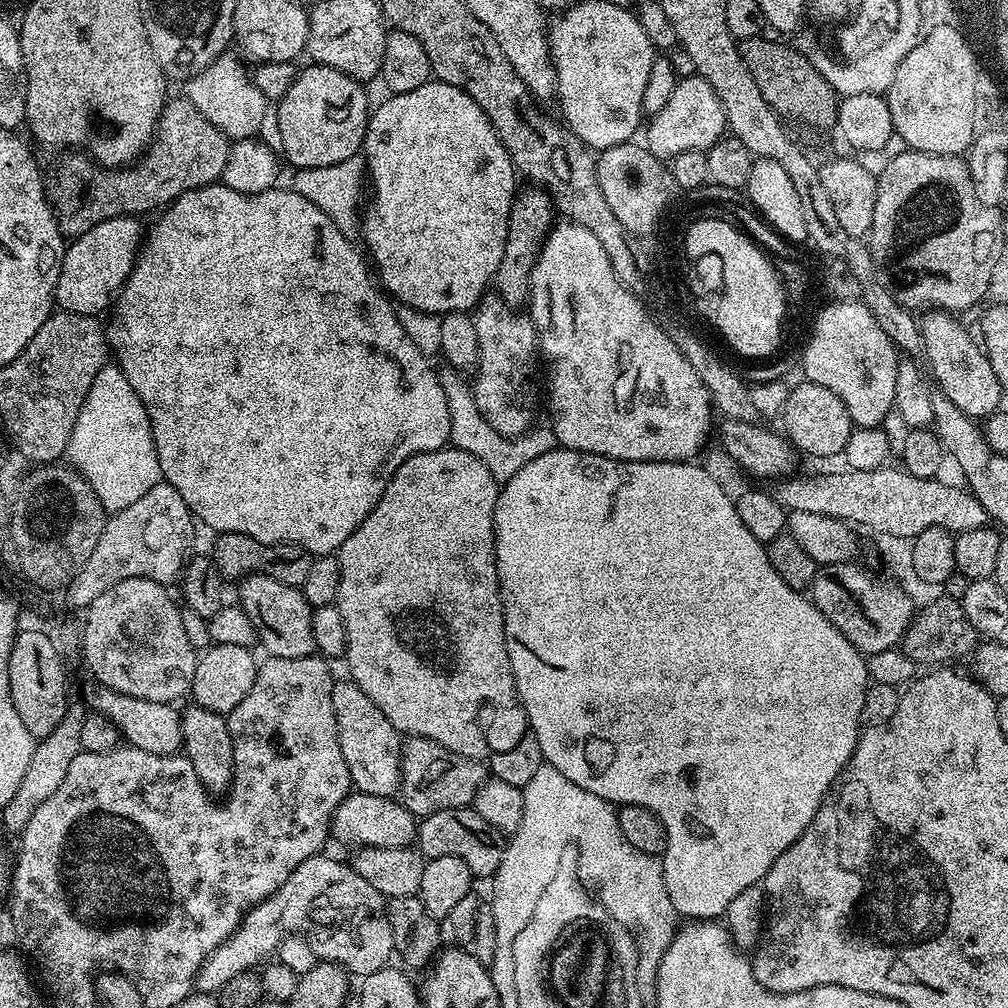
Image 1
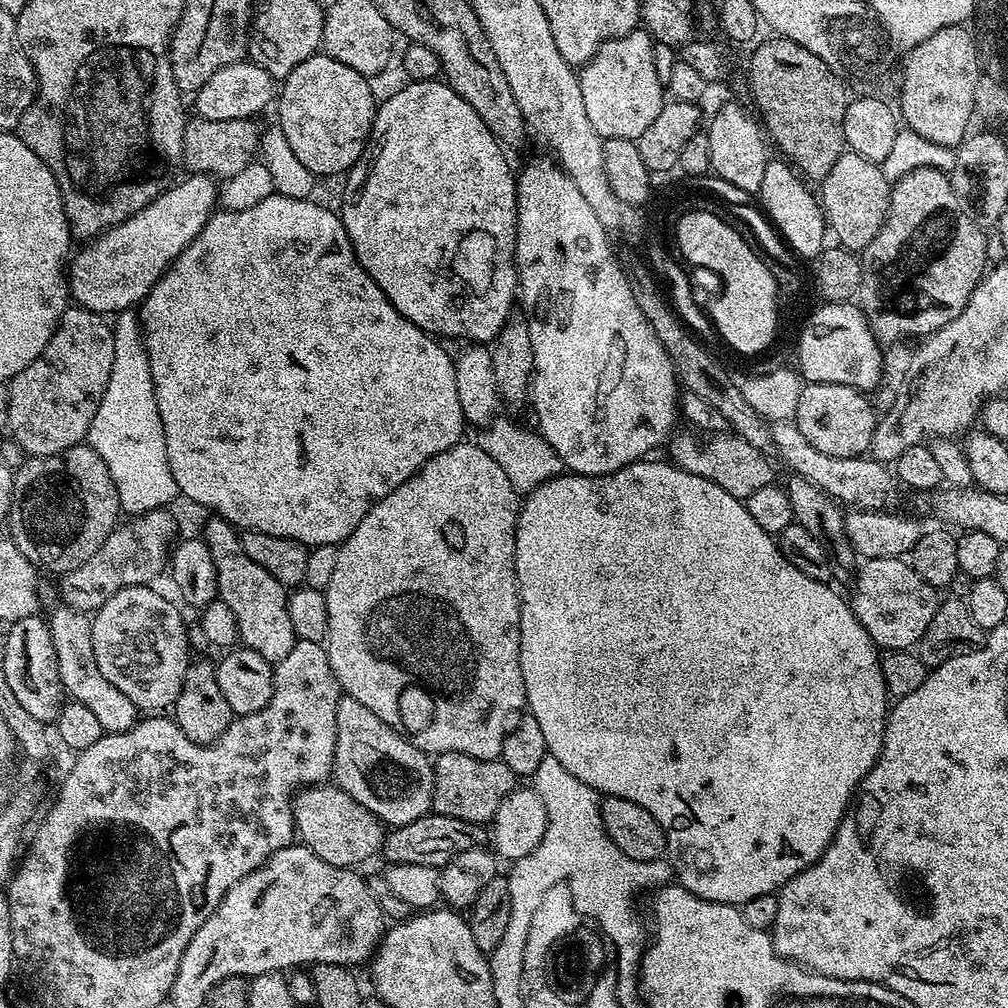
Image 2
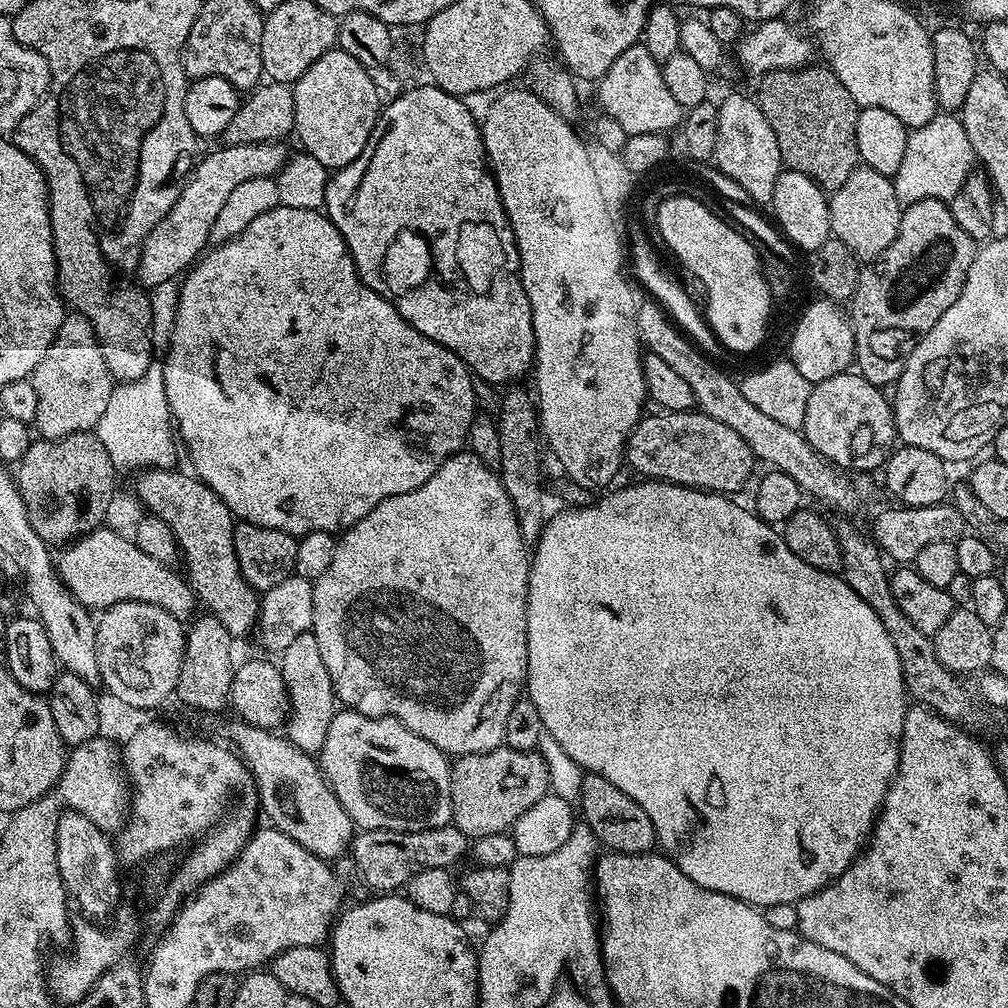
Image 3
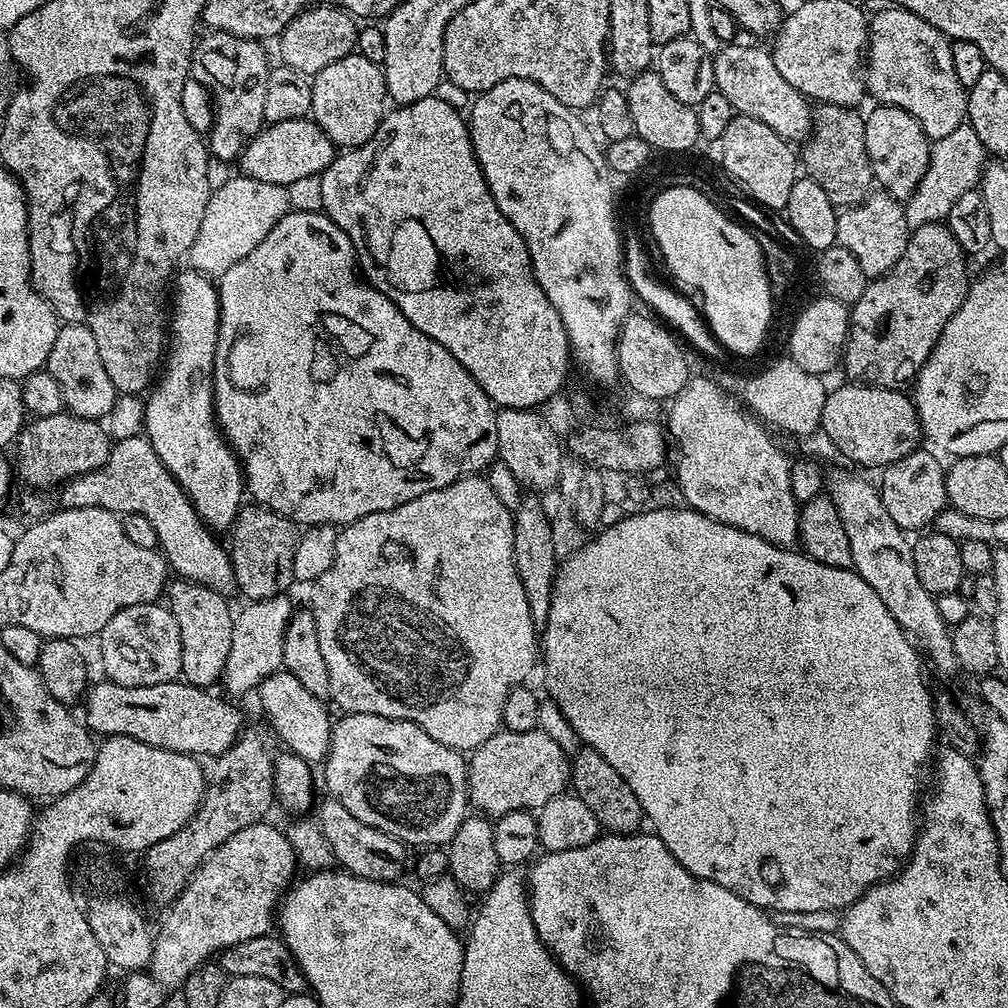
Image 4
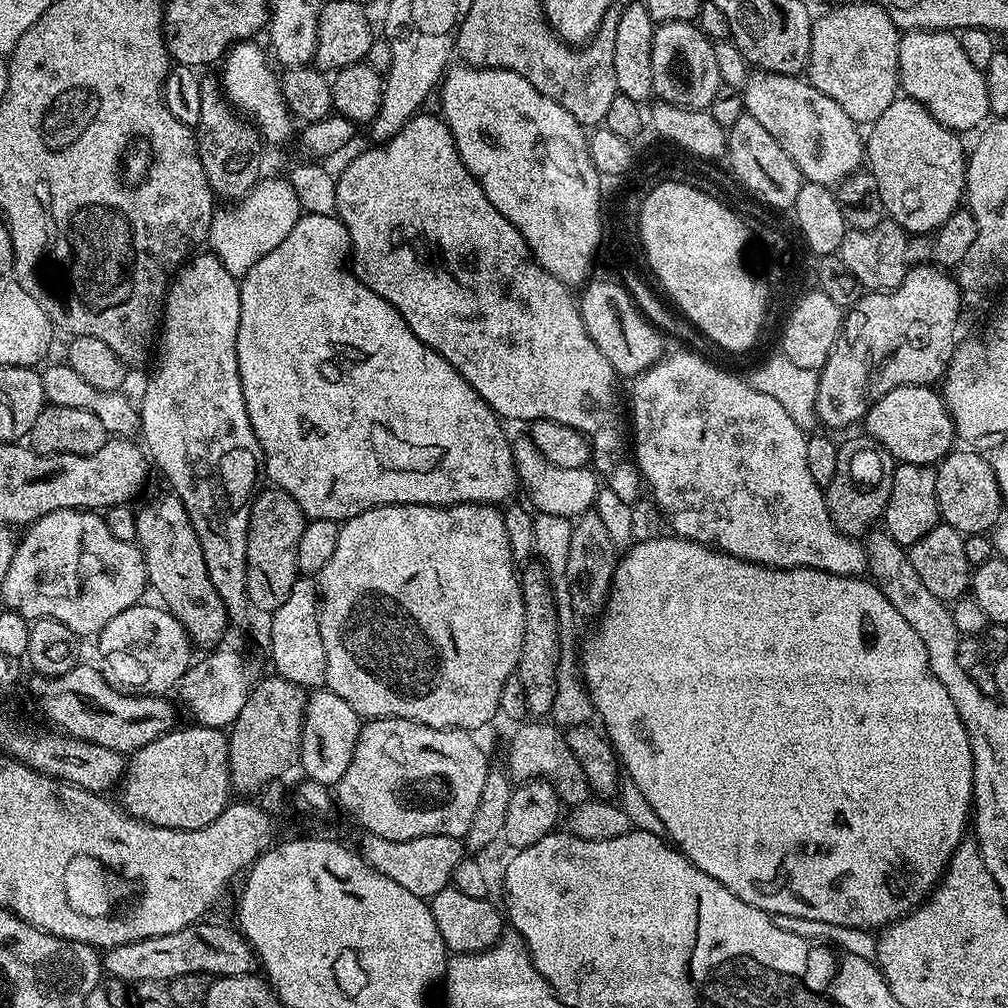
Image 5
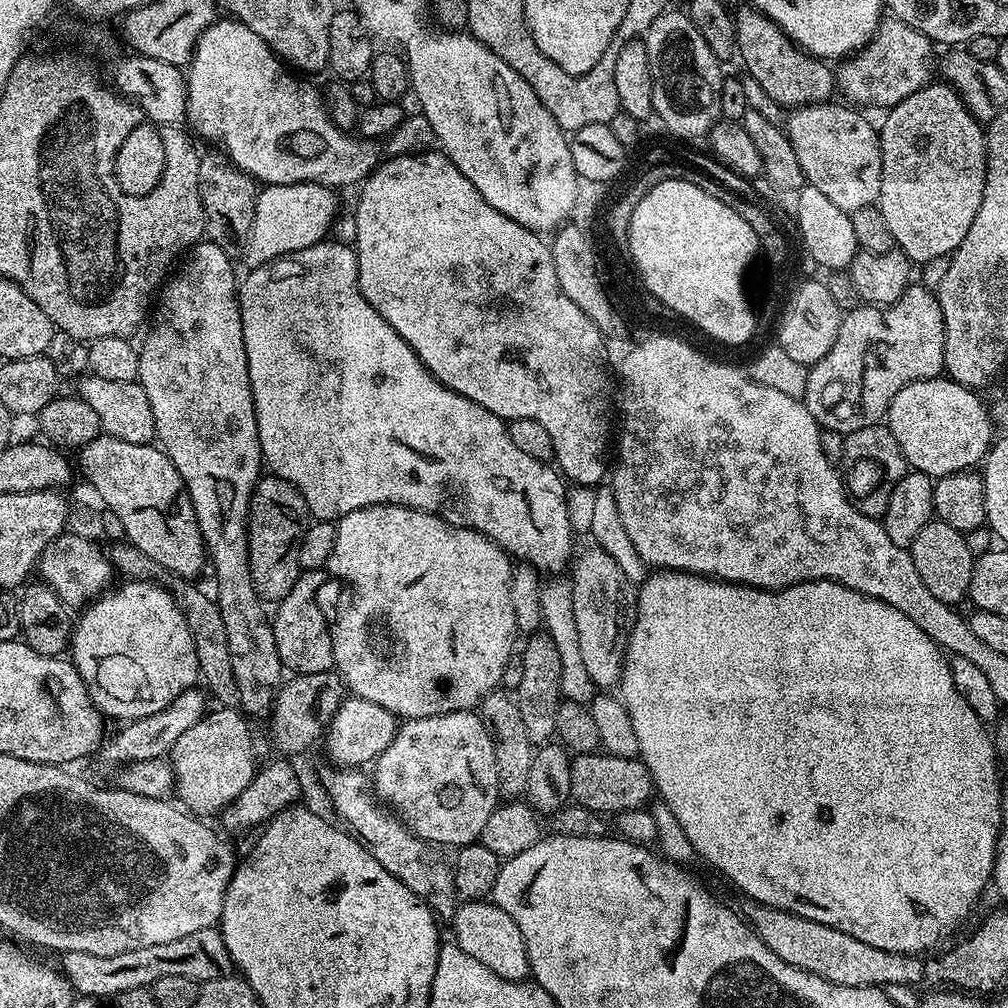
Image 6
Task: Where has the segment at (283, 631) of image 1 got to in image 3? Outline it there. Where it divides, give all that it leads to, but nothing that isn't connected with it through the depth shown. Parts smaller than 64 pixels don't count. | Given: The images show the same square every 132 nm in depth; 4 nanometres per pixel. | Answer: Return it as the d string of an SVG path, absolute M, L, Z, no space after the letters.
M150 468L139 473L134 495L153 516L160 516L176 535L183 571L189 586L196 591L199 603L230 630L234 638L257 627L260 619L260 596L242 578L236 561L232 529L234 517L222 498L214 494L195 475L172 468Z

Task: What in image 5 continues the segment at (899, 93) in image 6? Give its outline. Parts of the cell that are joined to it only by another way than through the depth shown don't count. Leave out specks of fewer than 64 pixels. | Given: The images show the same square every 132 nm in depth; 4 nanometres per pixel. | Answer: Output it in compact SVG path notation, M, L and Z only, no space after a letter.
M879 3L846 4L813 21L806 78L820 93L838 102L852 121L871 124L897 97L900 38L899 28Z

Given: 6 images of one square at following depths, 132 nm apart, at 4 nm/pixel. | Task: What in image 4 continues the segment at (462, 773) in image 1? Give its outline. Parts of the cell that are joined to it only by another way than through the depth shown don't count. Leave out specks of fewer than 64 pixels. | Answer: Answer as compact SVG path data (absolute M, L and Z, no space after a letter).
M540 727L534 730L526 730L525 732L510 732L501 730L495 732L490 738L486 738L486 742L482 742L482 746L473 748L470 755L467 757L468 765L468 802L469 805L477 813L483 814L489 818L497 816L505 816L511 812L522 812L525 810L538 810L546 802L550 802L554 797L561 795L569 787L570 784L570 756L569 753L562 750L562 746L558 746L558 742L554 742L554 738L550 738L550 734L546 734Z

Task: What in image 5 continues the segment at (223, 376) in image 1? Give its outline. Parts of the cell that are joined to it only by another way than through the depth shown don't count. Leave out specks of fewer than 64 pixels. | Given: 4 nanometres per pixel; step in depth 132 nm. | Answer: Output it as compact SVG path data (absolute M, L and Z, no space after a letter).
M304 214L301 215L300 220L294 226L294 230L290 230L290 234L286 234L286 238L282 242L278 242L278 246L274 246L274 250L270 250L270 254L266 254L266 258L258 258L258 262L254 262L254 266L250 266L250 270L239 281L240 321L238 322L238 334L236 335L238 374L242 382L242 394L246 398L246 414L250 418L250 426L260 443L262 468L266 476L268 472L269 478L272 479L269 481L286 494L290 494L294 498L294 502L298 502L298 506L303 510L308 520L335 520L343 522L354 518L358 514L362 514L366 510L381 508L387 504L429 504L435 508L442 508L449 504L490 504L500 506L505 502L511 501L515 497L512 495L515 494L516 488L518 490L518 479L515 458L512 456L513 441L504 433L503 426L505 427L505 425L501 423L496 413L492 411L492 407L476 393L474 386L470 386L470 382L466 382L466 378L462 378L462 374L458 374L458 370L454 370L454 366L450 366L450 362L446 362L446 358L442 358L442 354L438 354L430 346L423 344L418 338L418 334L414 334L414 330L410 330L406 318L402 318L402 314L398 314L398 310L393 304L386 302L386 298L374 294L374 290L370 290L356 279L355 271L350 267L351 246L352 243L348 237L346 226L335 215Z

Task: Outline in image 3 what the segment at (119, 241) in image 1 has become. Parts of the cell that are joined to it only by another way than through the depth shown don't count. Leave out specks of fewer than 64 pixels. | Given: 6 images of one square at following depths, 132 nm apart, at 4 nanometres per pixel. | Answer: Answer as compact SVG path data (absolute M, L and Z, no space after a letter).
M271 140L269 144L224 144L214 149L204 161L201 159L183 181L180 197L166 218L150 230L144 245L140 247L139 283L151 290L162 282L176 280L187 273L209 247L214 218L218 218L226 198L230 198L231 192L249 178L276 178L290 157L286 145L279 140Z

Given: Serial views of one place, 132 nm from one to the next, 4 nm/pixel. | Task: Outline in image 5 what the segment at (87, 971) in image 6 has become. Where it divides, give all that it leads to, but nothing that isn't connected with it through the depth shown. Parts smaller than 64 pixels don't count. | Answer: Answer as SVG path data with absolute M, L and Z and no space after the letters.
M197 922L189 928L178 930L174 934L155 936L149 940L138 940L135 944L119 944L116 948L109 948L103 953L102 968L108 972L116 982L129 982L128 980L161 980L167 982L178 978L182 974L202 972L212 978L222 976L246 976L255 973L258 968L256 953L252 951L248 940L235 927L227 928L224 924L208 924Z

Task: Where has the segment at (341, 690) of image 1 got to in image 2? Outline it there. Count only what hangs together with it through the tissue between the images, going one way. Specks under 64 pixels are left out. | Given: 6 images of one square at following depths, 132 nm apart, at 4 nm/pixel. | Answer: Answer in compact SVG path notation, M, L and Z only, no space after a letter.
M341 695L338 702L332 771L340 789L350 794L354 802L366 806L385 825L409 824L432 812L436 782L429 757L386 726L378 714L370 714L362 702L346 695Z

